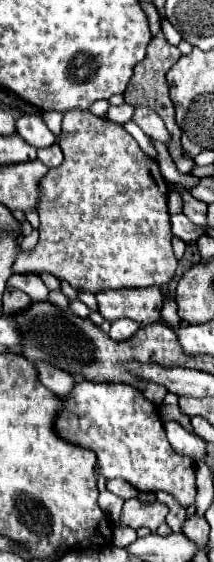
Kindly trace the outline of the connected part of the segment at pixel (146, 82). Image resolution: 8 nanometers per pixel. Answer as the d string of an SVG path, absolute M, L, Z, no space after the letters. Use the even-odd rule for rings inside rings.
M157 33L151 39L151 43L147 45L145 59L135 67L135 73L133 73L131 83L127 85L127 91L123 93L123 97L125 97L127 105L133 105L133 107L143 105L143 107L149 107L149 109L157 111L157 115L163 119L163 123L167 125L167 131L171 135L171 139L167 143L167 151L169 151L171 159L173 159L177 171L183 173L183 175L187 175L191 171L191 167L193 167L193 159L189 155L185 155L183 147L181 147L181 131L179 131L179 127L175 123L175 105L171 103L171 99L167 99L167 79L165 79L169 67L173 67L175 61L179 61L179 57L181 57L179 49L173 47L173 45L169 45L163 33Z

